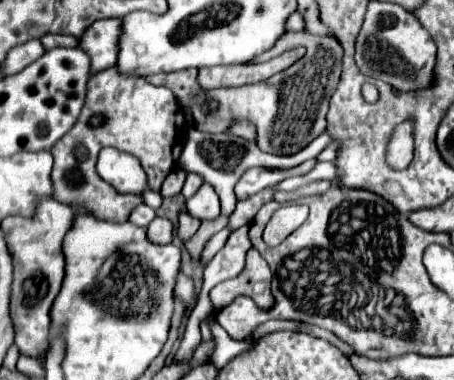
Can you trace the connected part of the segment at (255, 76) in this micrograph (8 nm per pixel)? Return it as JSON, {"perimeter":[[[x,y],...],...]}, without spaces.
{"perimeter":[[[299,46],[294,50],[288,50],[280,54],[278,58],[272,58],[262,64],[240,64],[240,66],[210,66],[202,68],[198,74],[198,82],[204,86],[240,86],[250,82],[260,82],[276,72],[292,66],[296,60],[300,60],[306,53],[306,48]]]}

